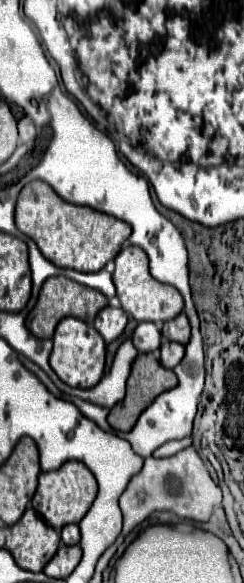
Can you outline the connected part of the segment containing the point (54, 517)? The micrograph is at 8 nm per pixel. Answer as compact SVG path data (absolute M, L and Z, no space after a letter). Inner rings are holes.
M68 461L56 471L40 473L38 489L36 489L36 495L32 497L32 505L34 505L34 511L48 525L52 525L56 531L60 531L64 525L78 523L86 515L92 501L96 499L96 493L98 493L98 485L96 485L92 471L80 461Z

